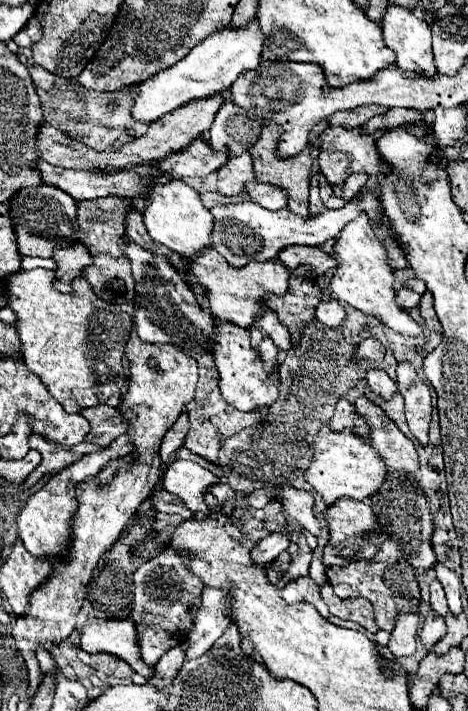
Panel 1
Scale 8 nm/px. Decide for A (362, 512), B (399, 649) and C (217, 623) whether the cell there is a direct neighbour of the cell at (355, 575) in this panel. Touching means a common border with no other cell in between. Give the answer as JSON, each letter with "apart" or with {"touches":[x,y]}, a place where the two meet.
{"A":{"touches":[359,558]},"B":{"touches":[399,615]},"C":"apart"}

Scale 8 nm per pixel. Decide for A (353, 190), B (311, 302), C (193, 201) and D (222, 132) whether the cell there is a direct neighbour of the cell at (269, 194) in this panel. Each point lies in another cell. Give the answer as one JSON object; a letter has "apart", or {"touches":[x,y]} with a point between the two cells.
{"A":"apart","B":"apart","C":"apart","D":"apart"}

